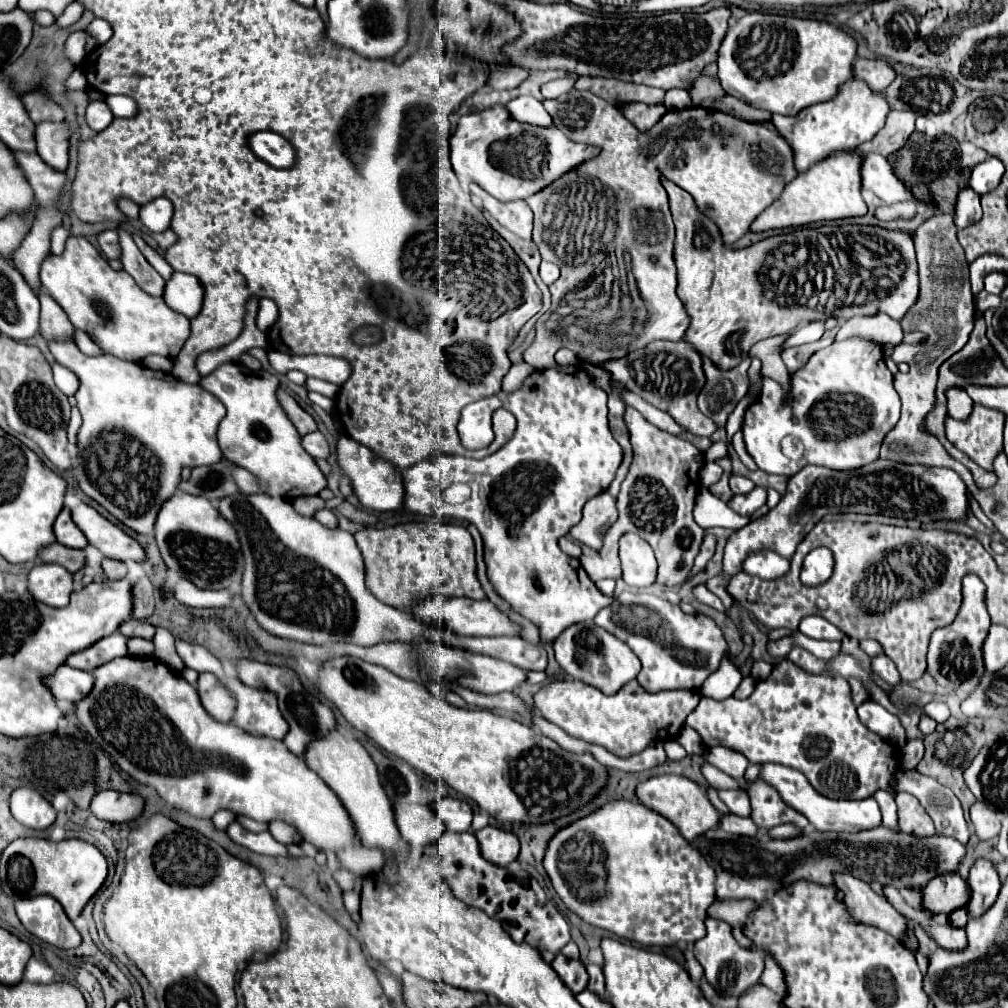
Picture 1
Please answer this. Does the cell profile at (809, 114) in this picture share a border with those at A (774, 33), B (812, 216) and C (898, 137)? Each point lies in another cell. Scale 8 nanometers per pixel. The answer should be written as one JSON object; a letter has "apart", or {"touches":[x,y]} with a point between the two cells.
{"A":{"touches":[813,103]},"B":{"touches":[826,158]},"C":{"touches":[876,132]}}

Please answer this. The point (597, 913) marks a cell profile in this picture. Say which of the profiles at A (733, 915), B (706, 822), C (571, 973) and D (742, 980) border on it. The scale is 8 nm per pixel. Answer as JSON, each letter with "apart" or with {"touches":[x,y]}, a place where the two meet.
{"A":{"touches":[708,908]},"B":{"touches":[666,819]},"C":"apart","D":{"touches":[705,932]}}

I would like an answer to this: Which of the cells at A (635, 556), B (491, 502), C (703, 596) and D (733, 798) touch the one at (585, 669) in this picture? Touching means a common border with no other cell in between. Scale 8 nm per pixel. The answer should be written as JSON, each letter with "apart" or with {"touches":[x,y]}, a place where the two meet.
{"A":"apart","B":{"touches":[571,625]},"C":"apart","D":"apart"}

